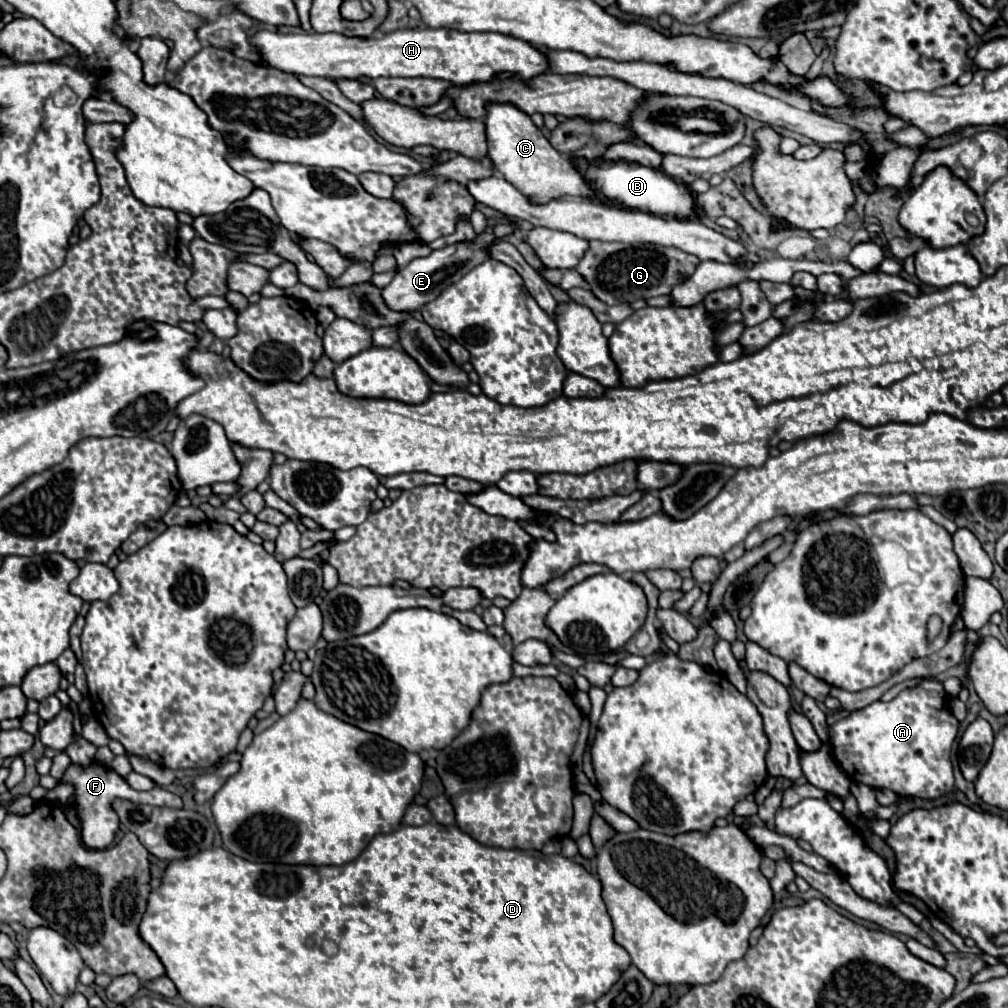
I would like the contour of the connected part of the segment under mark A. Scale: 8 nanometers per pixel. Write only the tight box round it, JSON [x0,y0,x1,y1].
[829,680,959,800]

